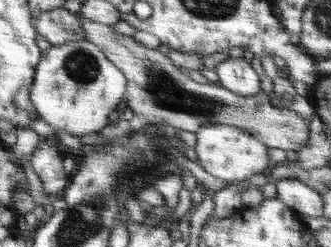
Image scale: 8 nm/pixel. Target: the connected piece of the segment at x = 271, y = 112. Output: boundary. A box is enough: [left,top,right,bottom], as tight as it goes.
[78,18,310,151]

